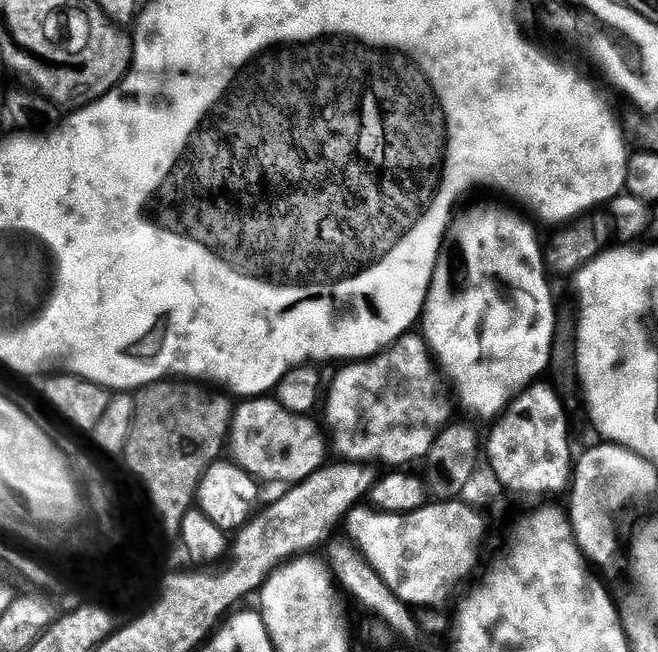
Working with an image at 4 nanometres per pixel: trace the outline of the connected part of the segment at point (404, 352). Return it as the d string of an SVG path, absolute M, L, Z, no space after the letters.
M409 334L401 336L391 348L385 349L379 356L359 362L348 362L326 388L326 399L322 404L330 448L344 462L370 462L377 460L385 464L388 470L404 470L415 460L423 461L434 446L436 437L450 424L448 415L452 408L444 397L442 389L428 384L428 362L430 351L423 335Z

